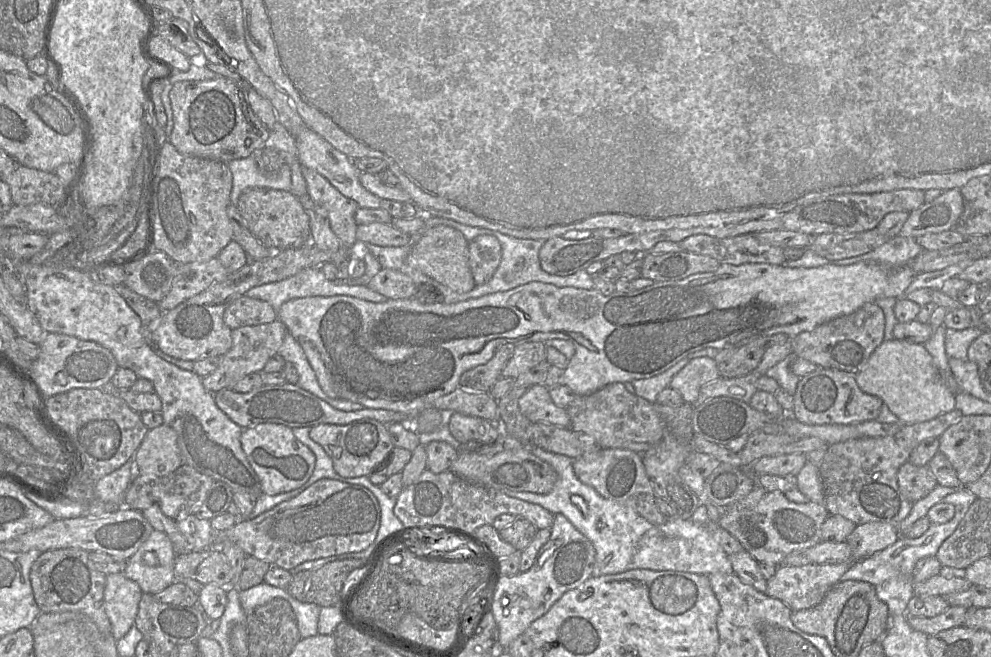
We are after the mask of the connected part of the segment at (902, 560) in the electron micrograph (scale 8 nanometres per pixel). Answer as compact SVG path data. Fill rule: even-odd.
M955 515L947 525L931 523L927 531L918 538L900 537L886 549L855 563L842 575L840 581L863 581L873 585L877 597L888 606L890 615L905 615L908 602L914 596L913 570L917 561L925 557L936 557L939 547L958 524Z

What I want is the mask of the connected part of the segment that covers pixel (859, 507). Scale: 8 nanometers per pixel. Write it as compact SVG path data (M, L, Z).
M954 408L951 412L940 414L937 417L915 424L901 425L893 435L879 437L860 437L827 446L823 460L819 465L823 485L824 506L829 515L840 515L855 525L883 522L898 528L899 523L910 513L913 503L905 499L898 488L897 472L900 466L906 463L911 452L927 438L939 438L952 424L963 415Z

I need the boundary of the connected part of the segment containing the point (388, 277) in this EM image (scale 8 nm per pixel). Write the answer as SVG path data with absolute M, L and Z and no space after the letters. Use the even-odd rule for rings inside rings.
M387 268L380 269L367 287L387 299L414 298L416 293L416 285L407 274Z

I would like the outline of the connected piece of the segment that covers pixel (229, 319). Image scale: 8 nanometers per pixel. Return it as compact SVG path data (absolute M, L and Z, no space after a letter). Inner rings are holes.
M241 296L231 303L223 313L223 321L230 328L260 325L277 319L277 312L266 301Z

